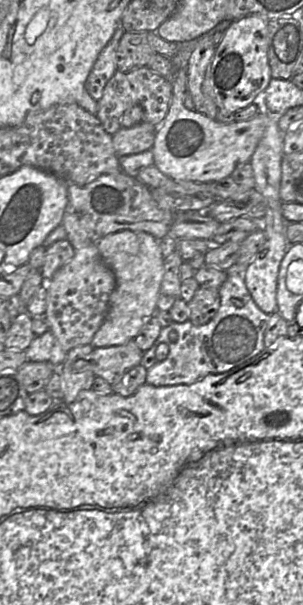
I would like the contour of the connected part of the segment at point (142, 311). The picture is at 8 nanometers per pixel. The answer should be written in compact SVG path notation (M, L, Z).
M122 230L99 239L95 244L101 258L114 273L116 285L109 297L106 317L90 345L93 348L123 345L133 341L157 311L164 275L160 242L146 232Z

